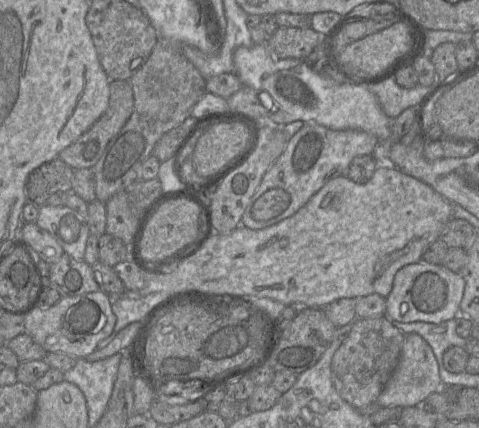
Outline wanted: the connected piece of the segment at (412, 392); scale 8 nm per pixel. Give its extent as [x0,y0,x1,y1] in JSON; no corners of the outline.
[376,334,442,407]

